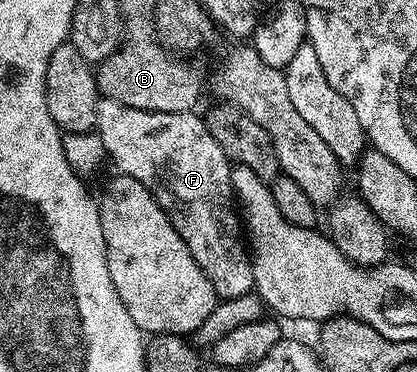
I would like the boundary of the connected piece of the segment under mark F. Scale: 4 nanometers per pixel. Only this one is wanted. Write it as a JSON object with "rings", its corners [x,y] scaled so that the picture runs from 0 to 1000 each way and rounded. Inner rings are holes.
{"rings":[[[245,263],[233,306],[228,352],[242,363],[252,414],[281,446],[293,470],[324,476],[372,530],[372,540],[400,573],[410,605],[439,637],[458,691],[496,734],[506,766],[530,804],[583,798],[609,780],[607,699],[583,640],[583,599],[564,554],[554,497],[554,430],[540,417],[525,382],[499,352],[489,317],[470,296],[439,304],[381,304],[297,288],[271,266]]]}

